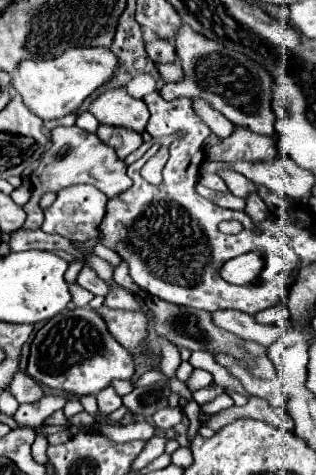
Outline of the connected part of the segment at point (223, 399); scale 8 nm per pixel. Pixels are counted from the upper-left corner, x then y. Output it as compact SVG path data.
M224 392L224 394L220 394L214 402L202 406L202 412L206 412L206 414L216 414L216 412L222 412L222 410L232 408L232 406L234 406L234 400Z

